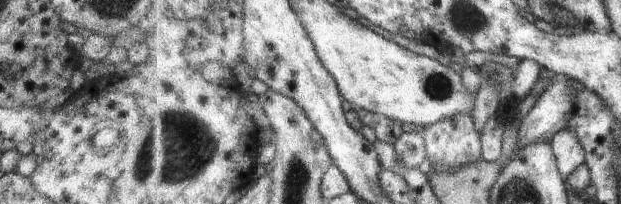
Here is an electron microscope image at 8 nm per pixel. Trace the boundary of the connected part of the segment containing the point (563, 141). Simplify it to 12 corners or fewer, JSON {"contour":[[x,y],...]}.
{"contour":[[574,128],[551,141],[565,180],[584,163],[587,151]]}

